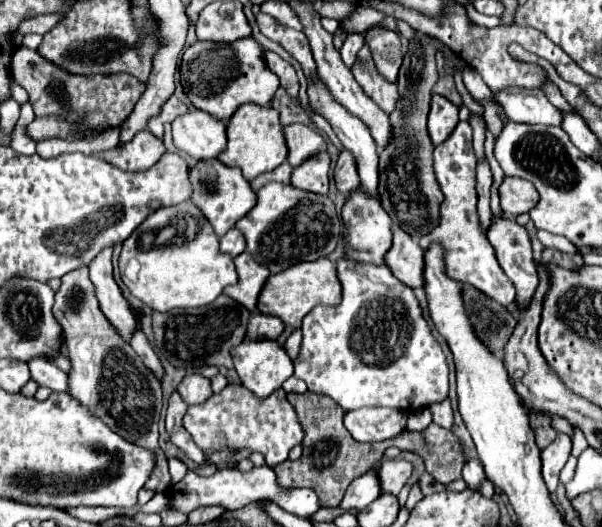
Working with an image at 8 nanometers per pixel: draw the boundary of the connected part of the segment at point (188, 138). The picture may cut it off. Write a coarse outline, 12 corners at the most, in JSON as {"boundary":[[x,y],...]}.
{"boundary":[[203,110],[173,122],[173,144],[195,160],[217,158],[225,122]]}

